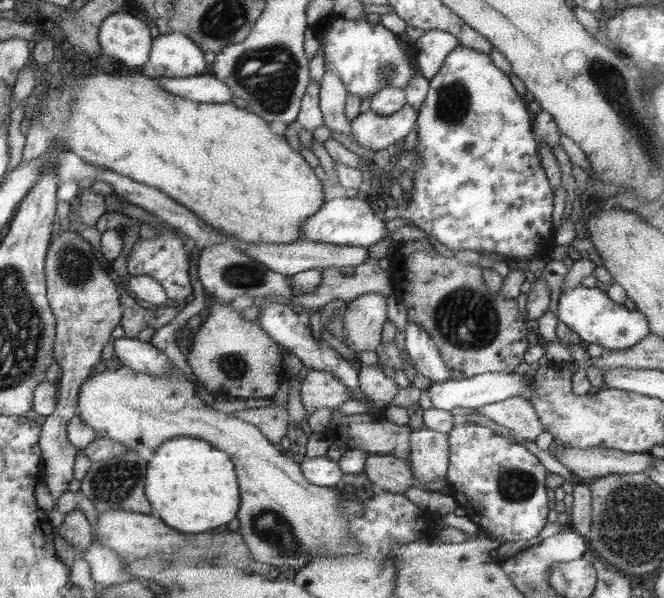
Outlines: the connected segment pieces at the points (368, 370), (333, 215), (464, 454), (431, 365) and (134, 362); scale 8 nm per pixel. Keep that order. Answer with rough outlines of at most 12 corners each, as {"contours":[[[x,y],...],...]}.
{"contours":[[[361,366],[360,385],[368,400],[388,406],[399,391],[390,374]],[[325,202],[301,238],[368,248],[389,236],[368,202]],[[475,423],[448,435],[450,495],[502,544],[550,512],[546,468]],[[408,321],[405,347],[417,372],[434,383],[450,370],[430,335]],[[120,337],[112,346],[121,364],[161,377],[172,365],[151,342]]]}

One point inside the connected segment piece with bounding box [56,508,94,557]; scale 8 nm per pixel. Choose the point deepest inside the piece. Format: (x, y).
(75, 528)

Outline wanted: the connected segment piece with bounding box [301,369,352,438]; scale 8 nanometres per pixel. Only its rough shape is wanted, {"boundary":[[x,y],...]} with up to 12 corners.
{"boundary":[[310,369],[302,381],[306,409],[301,425],[309,438],[308,415],[336,411],[351,392],[334,374]]}

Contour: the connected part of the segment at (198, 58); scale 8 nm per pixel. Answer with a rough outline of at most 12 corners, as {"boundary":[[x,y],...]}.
{"boundary":[[161,34],[140,75],[158,79],[204,74],[193,39]]}

